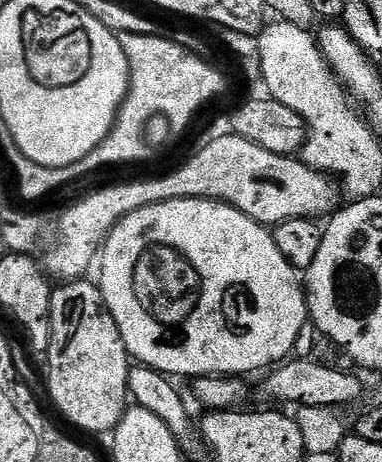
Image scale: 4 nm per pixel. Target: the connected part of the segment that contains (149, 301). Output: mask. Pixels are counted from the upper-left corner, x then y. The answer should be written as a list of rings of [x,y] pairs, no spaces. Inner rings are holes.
[[[205,197],[173,199],[166,205],[141,207],[141,211],[133,211],[125,215],[104,241],[98,265],[98,287],[103,292],[107,310],[117,323],[117,331],[121,331],[121,339],[128,354],[138,364],[148,365],[150,369],[170,375],[172,378],[239,377],[247,375],[243,373],[255,373],[258,369],[266,370],[268,367],[274,367],[292,356],[291,348],[298,343],[299,332],[309,325],[307,295],[301,284],[300,270],[293,269],[290,263],[283,259],[281,251],[277,251],[275,246],[274,236],[269,235],[266,228],[260,227],[257,222],[251,220],[249,215],[237,213],[231,205],[212,203]]]

